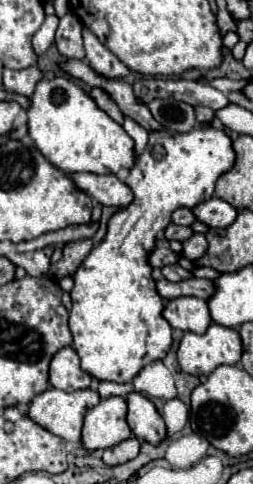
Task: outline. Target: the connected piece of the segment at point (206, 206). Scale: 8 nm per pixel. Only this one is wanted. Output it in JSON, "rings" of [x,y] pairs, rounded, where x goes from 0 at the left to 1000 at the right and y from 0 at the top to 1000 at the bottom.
{"rings":[[[842,405],[818,417],[779,421],[763,430],[763,442],[787,459],[802,459],[826,471],[889,471],[929,455],[937,434],[913,421],[897,421],[889,413]]]}

